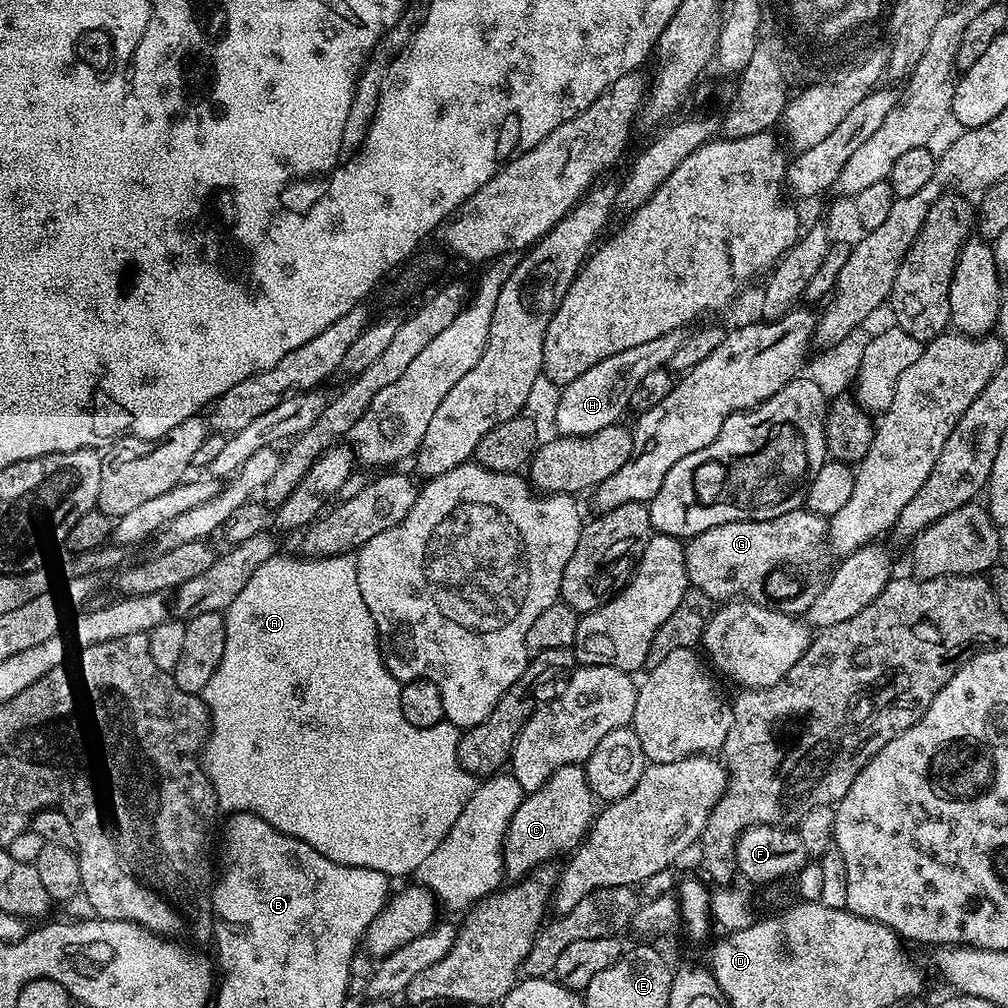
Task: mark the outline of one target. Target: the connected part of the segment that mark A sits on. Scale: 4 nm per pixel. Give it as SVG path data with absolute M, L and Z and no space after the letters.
M277 554L271 556L266 562L262 562L262 566L258 566L258 570L254 570L254 574L250 574L250 582L246 582L246 586L242 586L238 598L234 598L234 602L230 602L230 606L223 609L224 625L226 626L226 650L222 652L222 662L218 664L218 670L214 672L214 678L210 678L210 682L204 687L202 693L202 699L208 705L208 715L210 717L210 731L202 749L202 762L208 775L208 781L214 786L217 805L223 811L225 808L225 813L253 812L258 814L282 834L293 836L310 846L314 846L314 850L318 850L318 854L326 854L326 858L330 858L342 866L358 866L366 870L378 870L383 876L389 878L395 878L395 876L411 877L418 870L418 866L422 866L425 858L430 854L434 854L434 850L438 850L438 842L442 842L442 838L446 838L446 834L450 834L450 826L454 826L454 822L458 822L458 814L462 814L462 806L466 806L466 802L470 802L470 798L476 789L477 777L470 775L458 762L458 744L462 735L461 729L455 728L447 722L441 722L429 728L419 728L418 726L410 726L410 722L406 722L406 718L402 718L401 681L392 677L390 670L384 665L382 644L378 639L376 623L366 606L366 598L362 598L362 590L358 590L358 570L356 569L355 555L318 556L315 558L297 556Z

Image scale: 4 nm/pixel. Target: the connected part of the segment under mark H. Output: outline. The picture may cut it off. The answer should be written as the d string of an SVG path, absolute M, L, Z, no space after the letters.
M688 328L670 330L670 334L662 334L662 338L630 346L630 350L622 350L622 354L610 354L610 358L602 358L602 362L590 366L586 374L578 374L574 382L563 385L561 392L564 393L556 404L555 431L561 436L589 436L617 423L621 419L620 415L629 411L628 403L634 390L638 390L638 382L642 382L650 370L667 366L674 350L686 342L688 334Z

